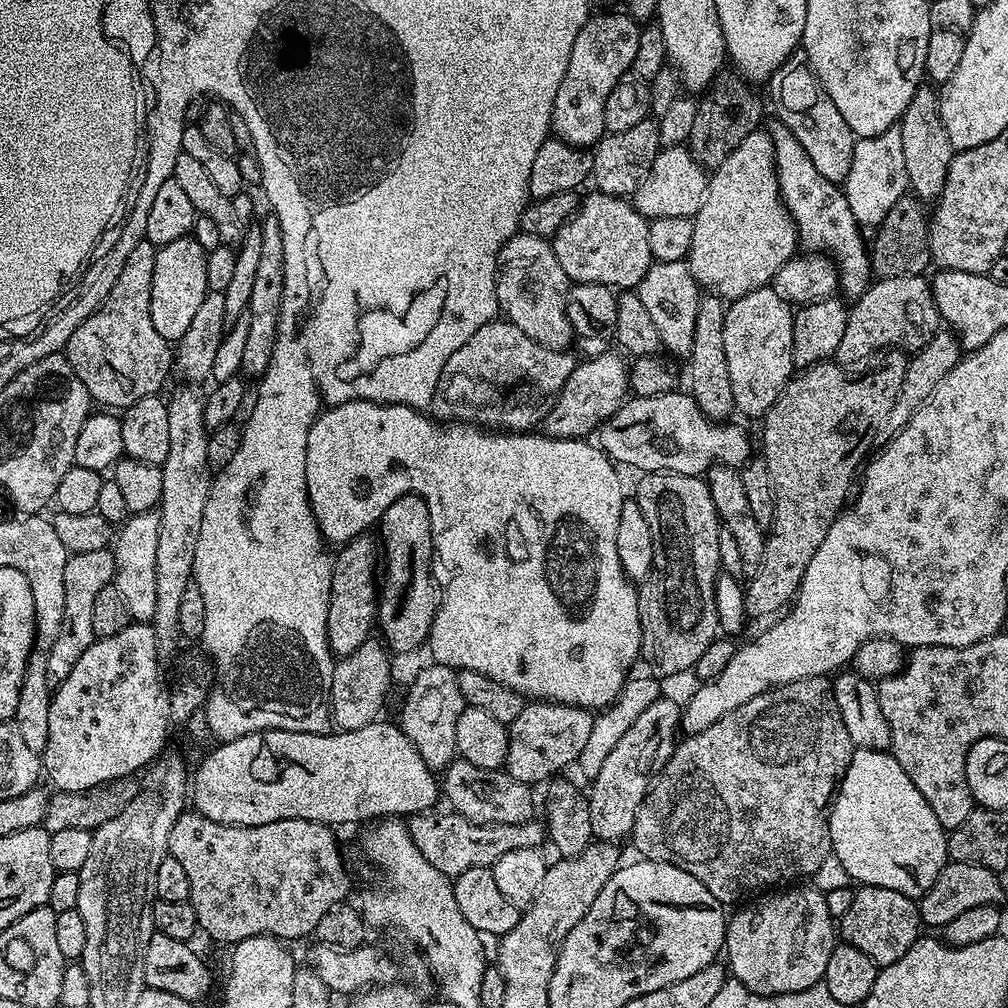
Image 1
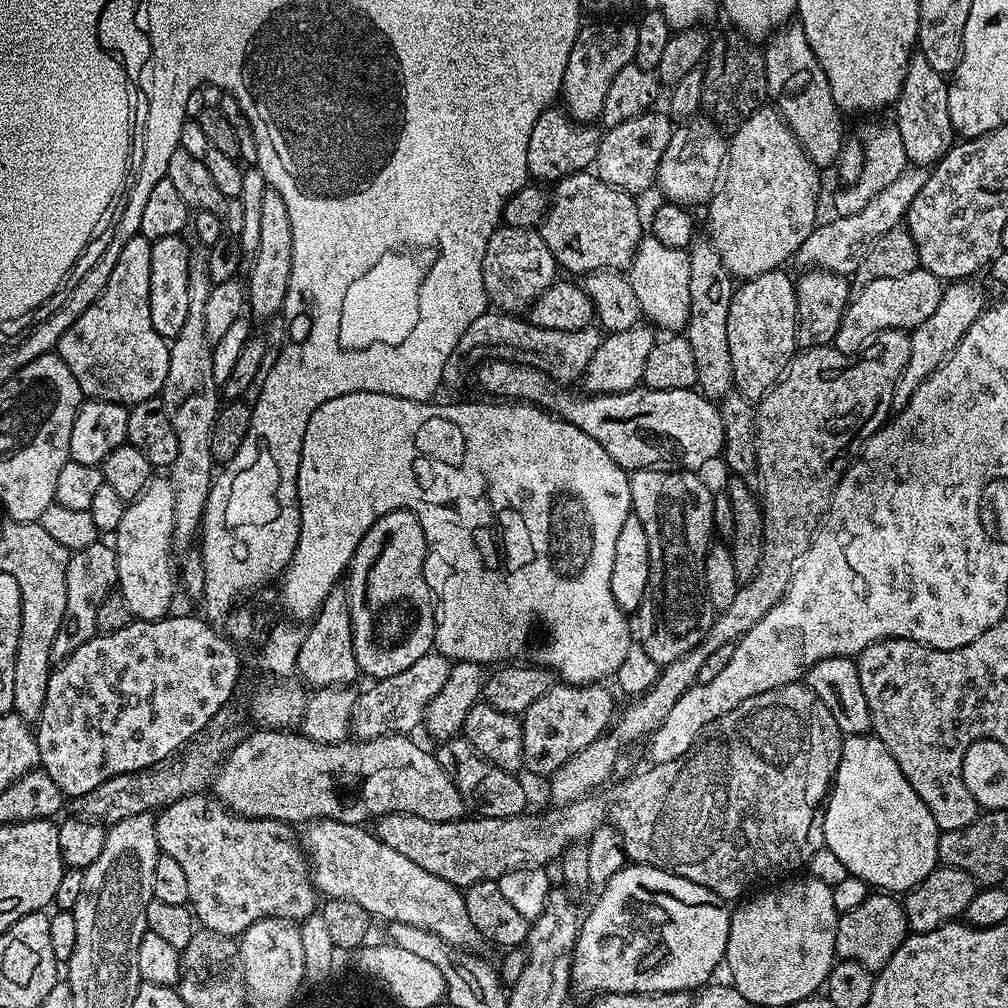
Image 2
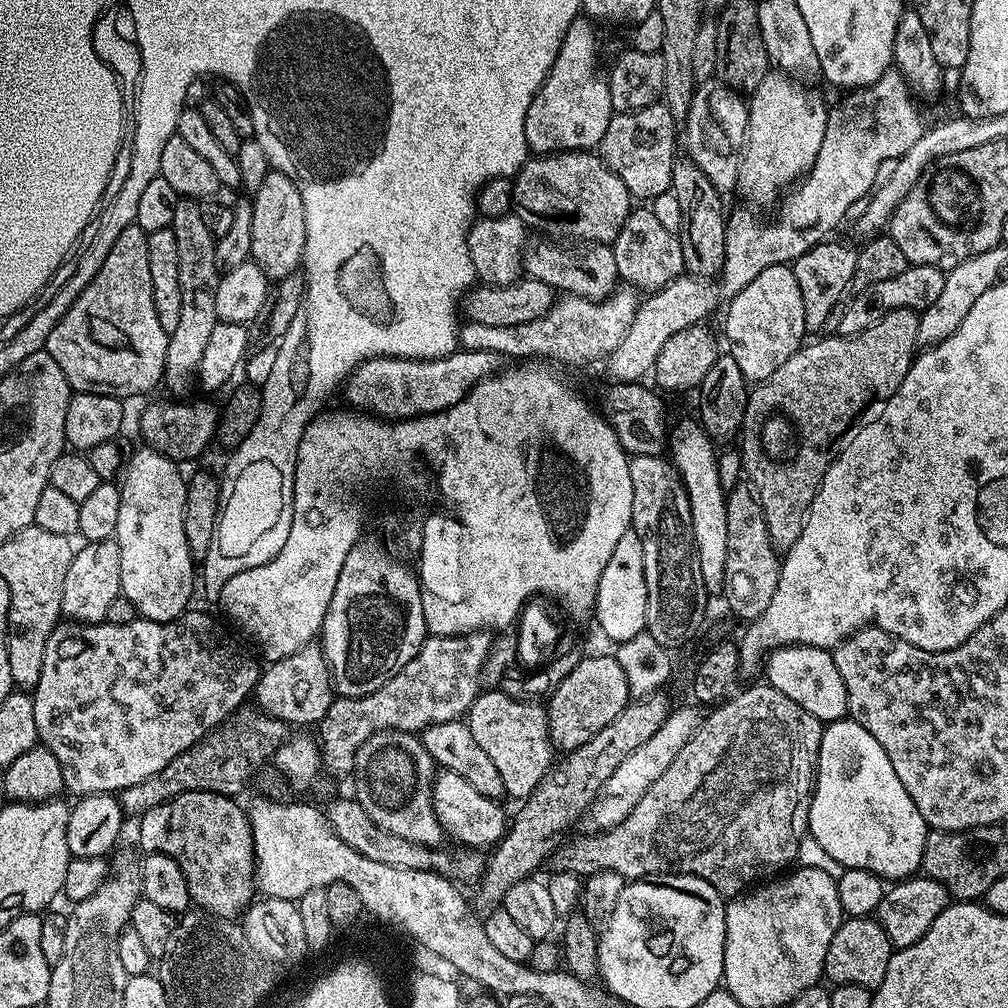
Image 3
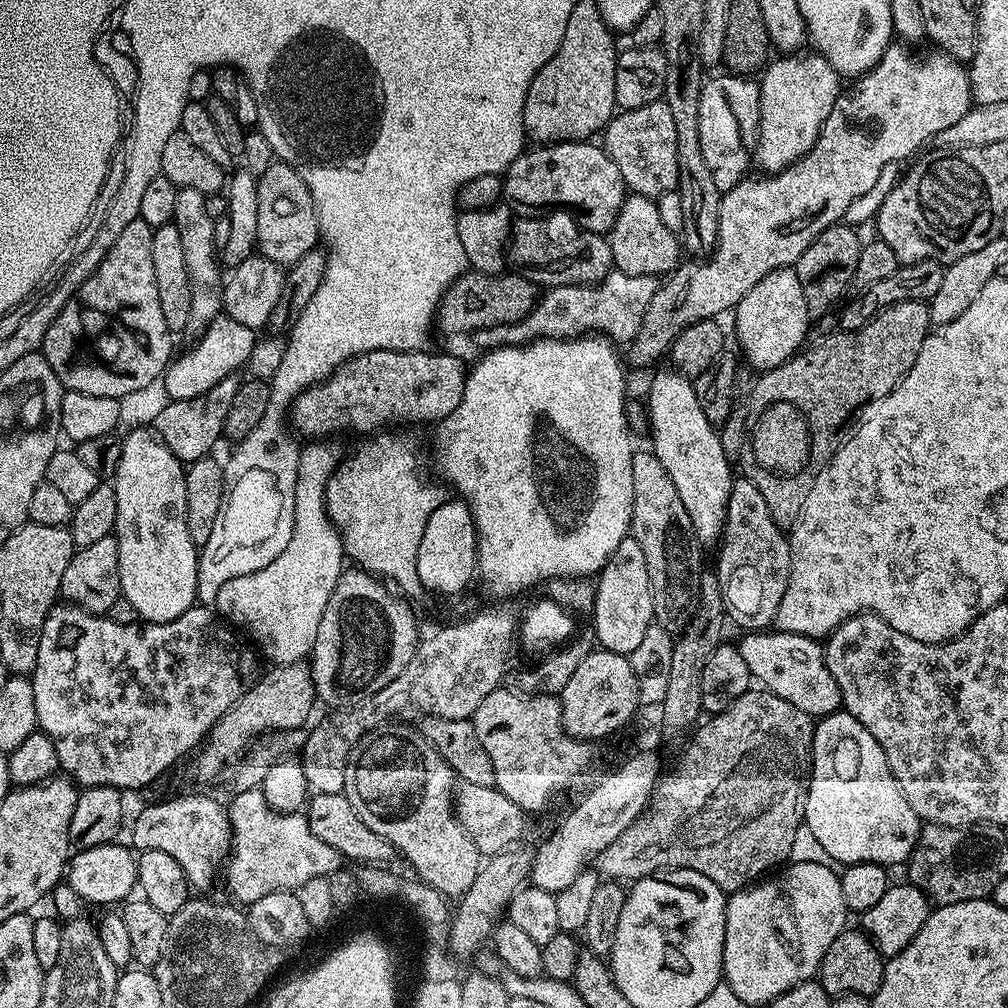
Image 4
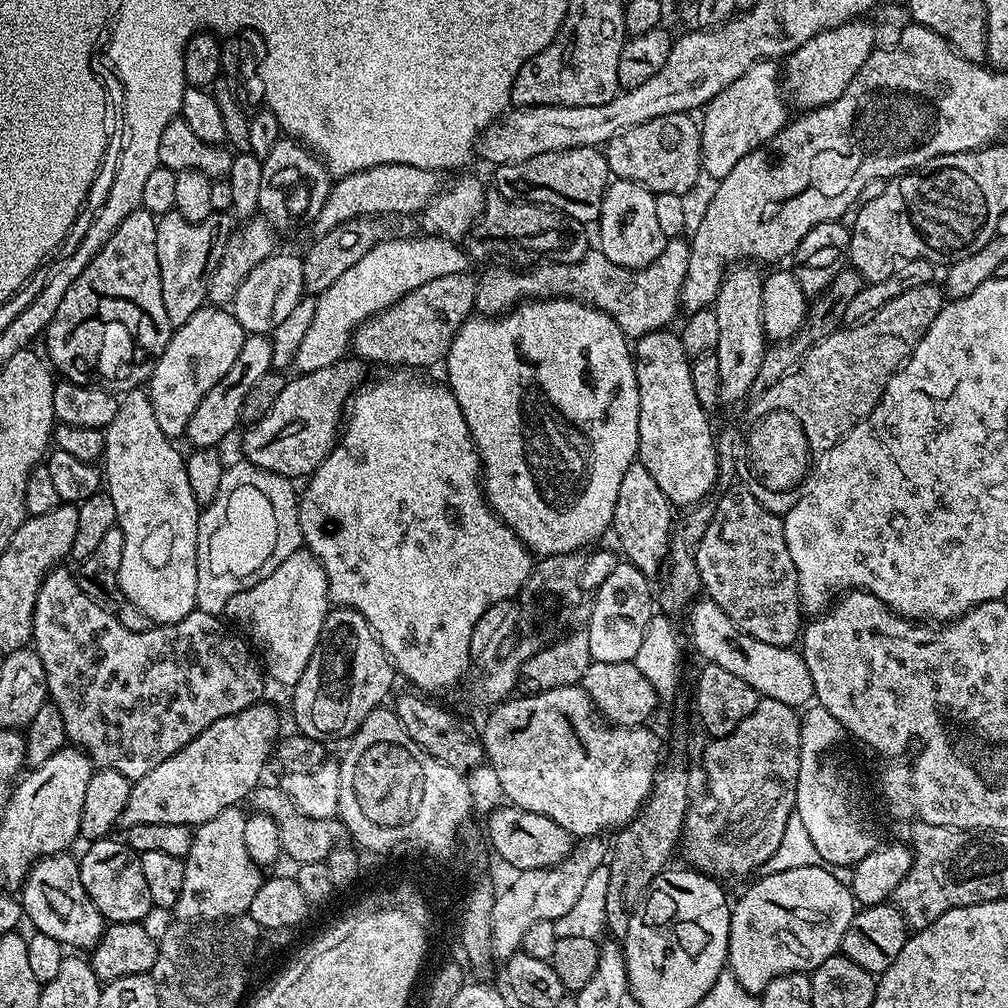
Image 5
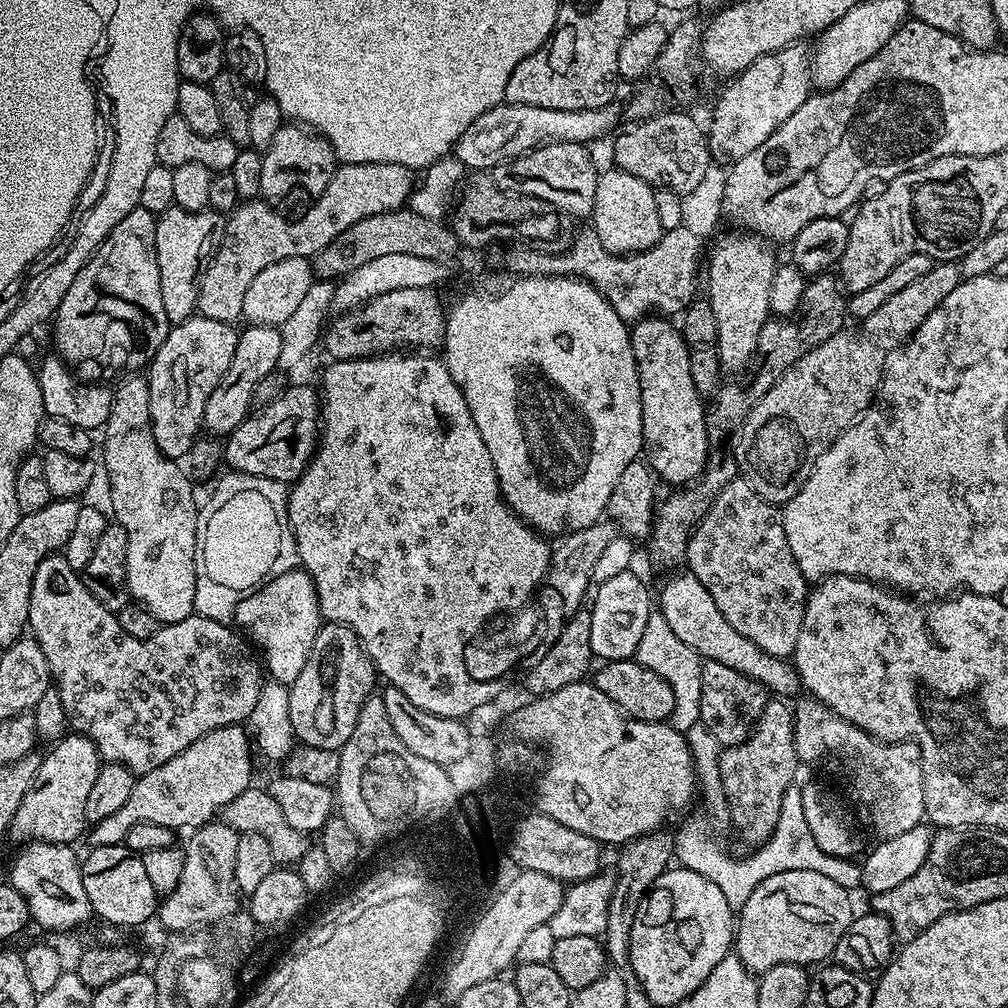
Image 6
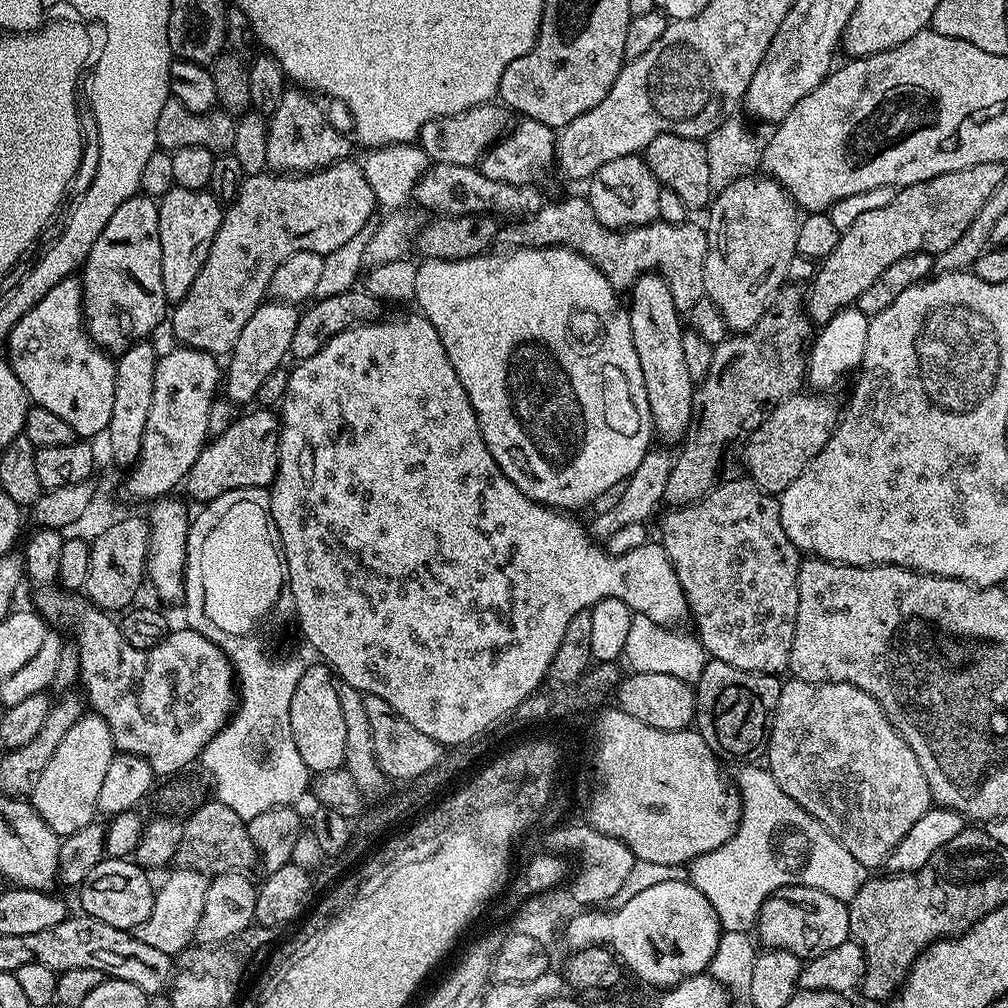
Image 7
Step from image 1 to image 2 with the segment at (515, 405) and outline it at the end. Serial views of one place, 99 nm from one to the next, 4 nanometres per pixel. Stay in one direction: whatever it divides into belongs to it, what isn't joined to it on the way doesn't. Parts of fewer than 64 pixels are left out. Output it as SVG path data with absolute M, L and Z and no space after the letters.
M489 310L474 318L466 334L462 334L458 346L454 346L454 354L450 354L446 362L443 383L462 383L468 371L469 375L474 366L489 358L526 358L530 367L545 372L561 386L571 385L571 380L579 381L583 377L590 358L594 358L594 350L598 350L602 343L601 333L595 327L589 326L582 330L550 330L539 328L527 319L520 319L524 318L517 318L499 310Z

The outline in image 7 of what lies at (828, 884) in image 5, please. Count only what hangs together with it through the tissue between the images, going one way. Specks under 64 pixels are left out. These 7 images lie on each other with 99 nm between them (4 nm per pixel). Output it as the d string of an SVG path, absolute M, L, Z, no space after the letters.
M785 884L762 902L754 932L758 940L760 935L759 943L764 943L765 949L786 950L807 962L849 939L848 906L845 901L817 888L805 884Z

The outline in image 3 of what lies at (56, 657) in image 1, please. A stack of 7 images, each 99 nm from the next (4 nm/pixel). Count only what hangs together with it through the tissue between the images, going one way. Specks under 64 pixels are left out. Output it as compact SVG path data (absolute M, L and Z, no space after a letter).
M115 539L110 540L90 540L83 545L85 548L77 547L72 554L70 562L70 570L66 570L66 582L62 585L62 613L69 621L78 624L102 624L106 621L106 609L110 607L110 602L114 602L114 598L121 596L120 583L122 582L122 554L120 547L116 544Z

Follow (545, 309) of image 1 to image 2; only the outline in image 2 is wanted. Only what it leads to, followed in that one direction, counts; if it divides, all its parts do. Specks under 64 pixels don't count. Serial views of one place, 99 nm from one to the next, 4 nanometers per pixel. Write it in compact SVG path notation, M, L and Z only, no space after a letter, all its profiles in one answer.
M501 226L496 229L482 258L482 282L493 309L509 314L523 313L520 311L531 309L537 298L557 279L557 262L536 228Z

